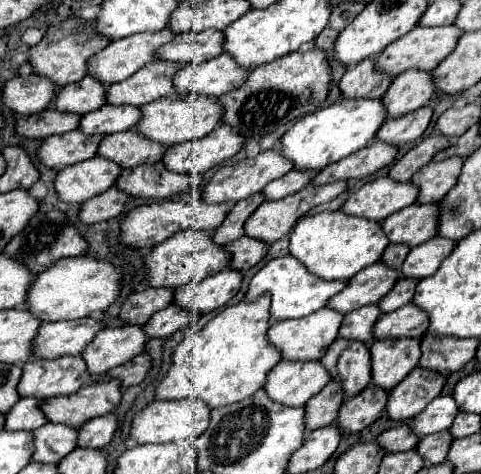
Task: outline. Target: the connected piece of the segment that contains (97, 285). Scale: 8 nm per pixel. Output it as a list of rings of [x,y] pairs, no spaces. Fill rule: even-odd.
[[[89,255],[59,259],[33,281],[27,293],[27,309],[41,321],[81,319],[91,313],[105,311],[109,305],[113,305],[121,293],[121,279],[123,271],[109,261],[101,261]]]

